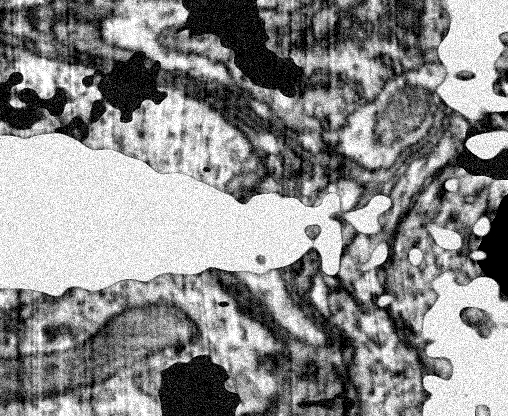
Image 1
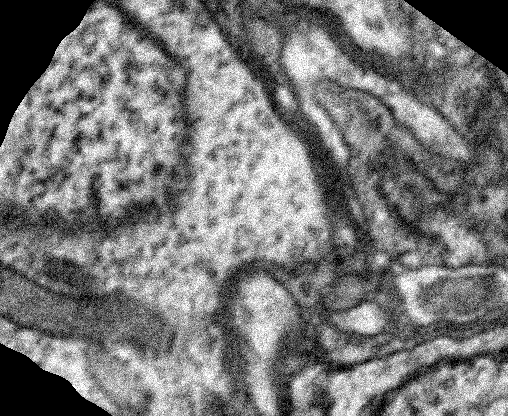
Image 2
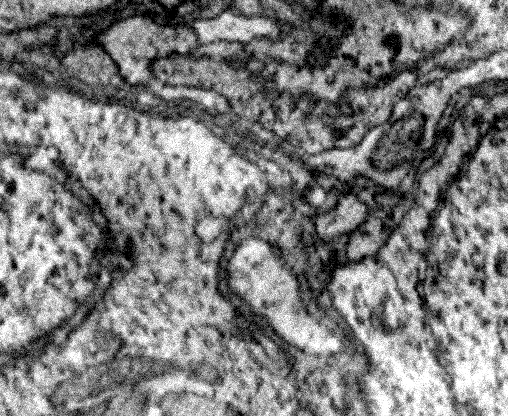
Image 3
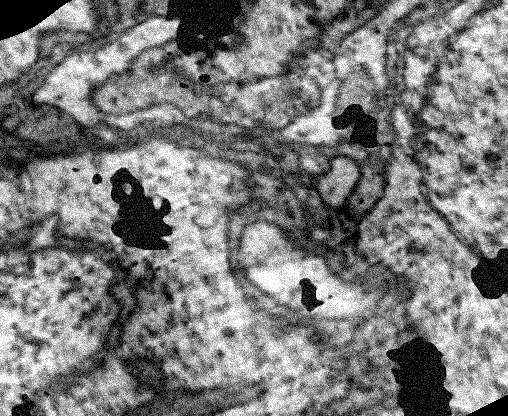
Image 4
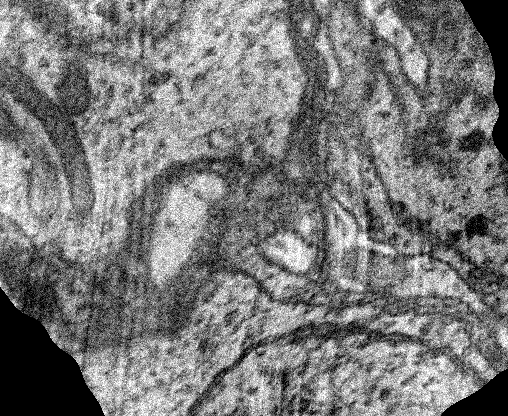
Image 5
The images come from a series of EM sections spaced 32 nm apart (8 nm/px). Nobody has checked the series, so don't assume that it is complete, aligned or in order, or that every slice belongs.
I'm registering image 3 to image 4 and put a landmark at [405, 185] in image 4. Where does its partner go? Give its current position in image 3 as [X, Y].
[404, 257]

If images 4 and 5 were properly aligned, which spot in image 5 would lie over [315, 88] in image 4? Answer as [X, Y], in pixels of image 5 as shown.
[389, 236]

